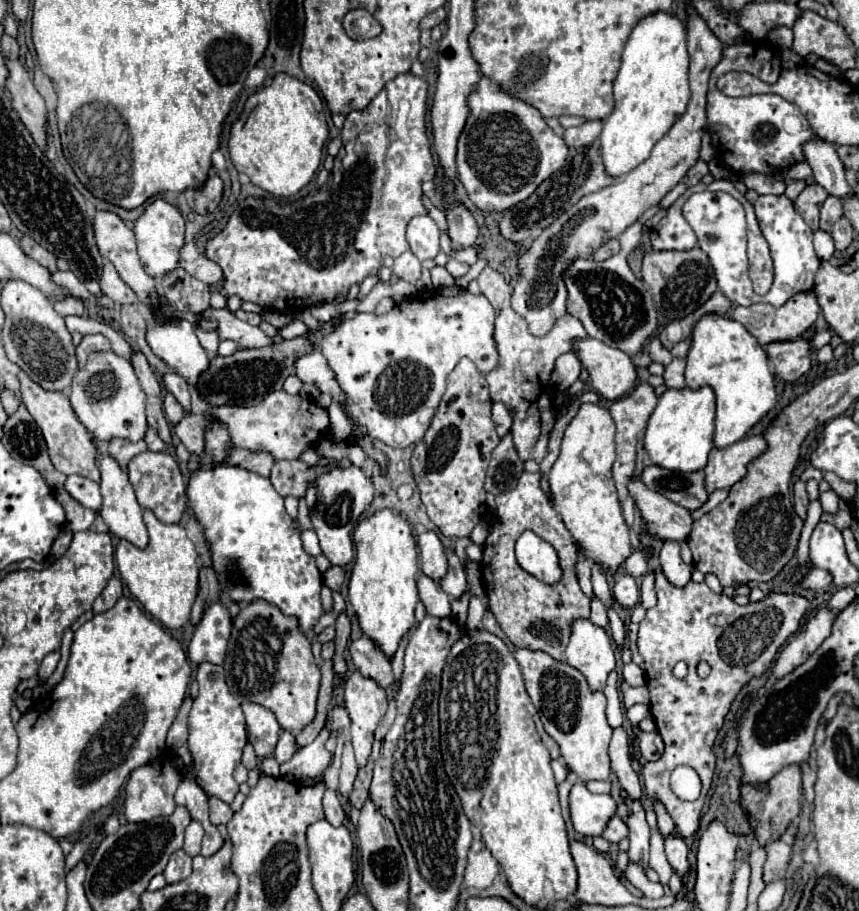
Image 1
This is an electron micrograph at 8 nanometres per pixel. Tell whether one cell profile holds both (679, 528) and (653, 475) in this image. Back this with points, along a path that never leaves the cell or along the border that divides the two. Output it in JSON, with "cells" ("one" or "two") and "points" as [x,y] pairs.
{"cells":"two","points":[[638,476],[650,490],[660,493],[668,498],[668,500],[687,508],[691,513]]}

